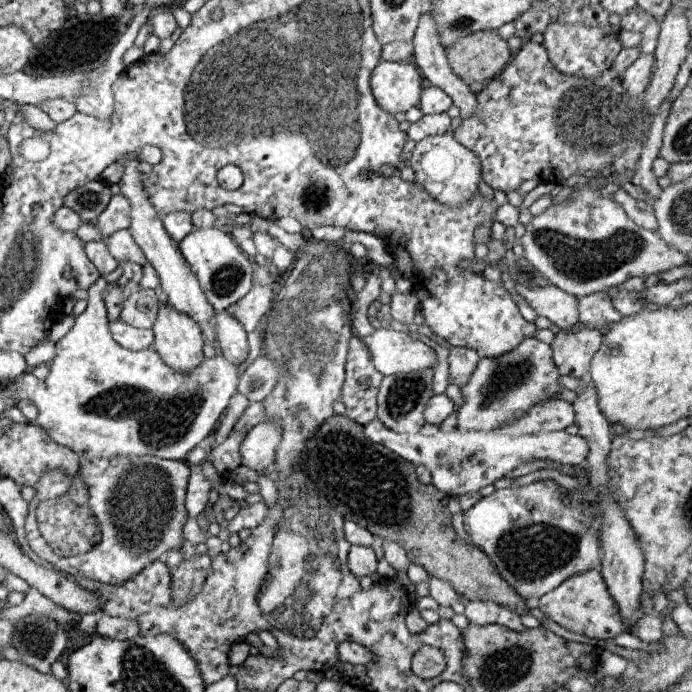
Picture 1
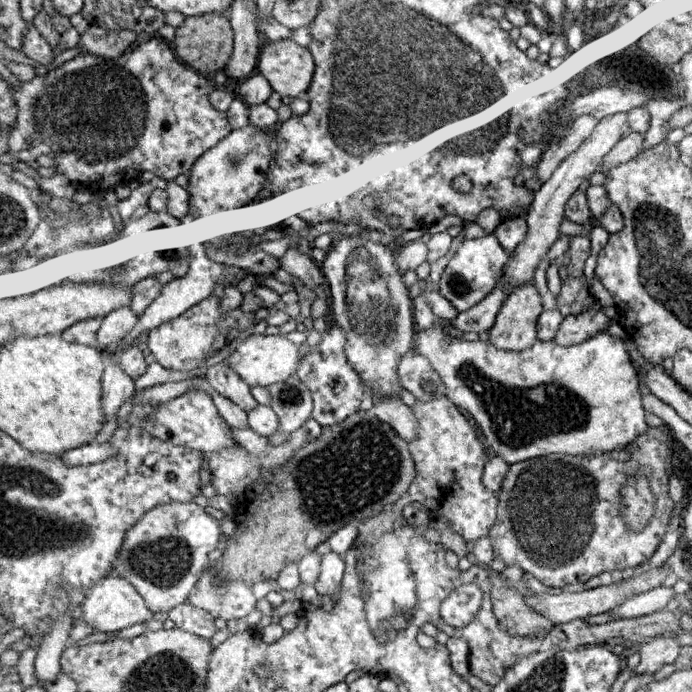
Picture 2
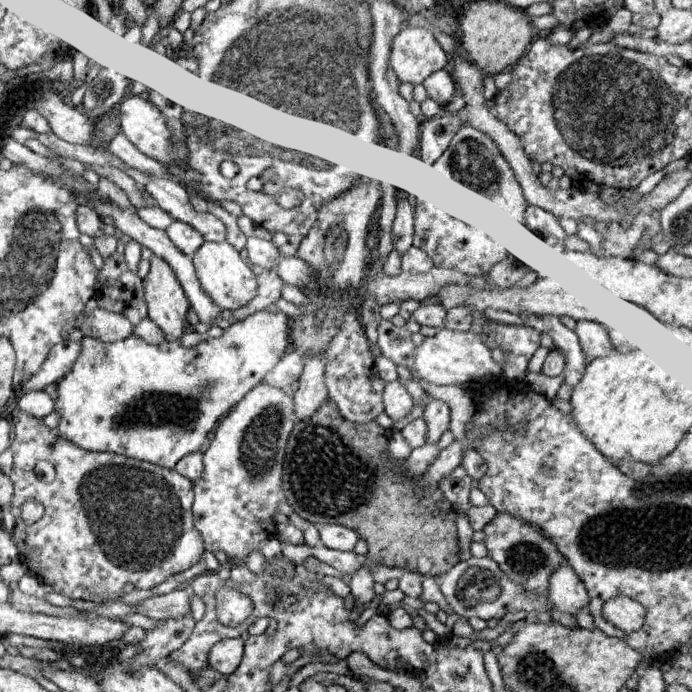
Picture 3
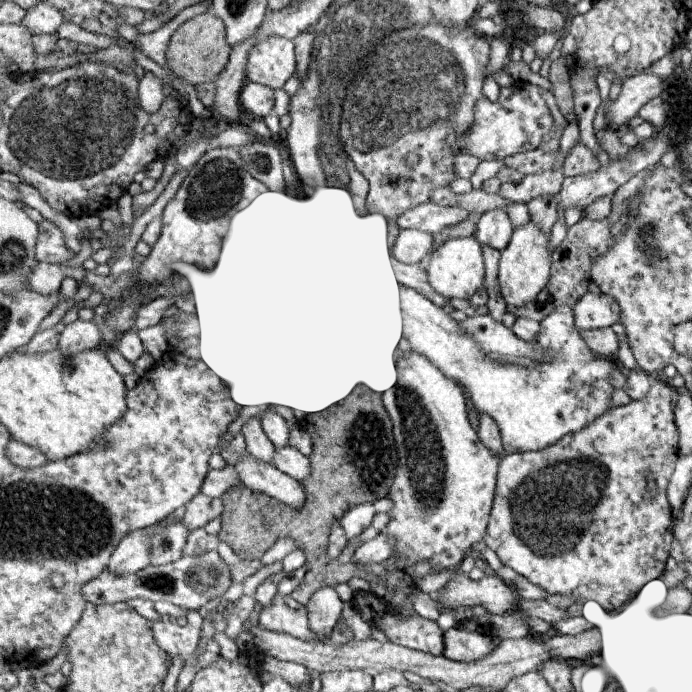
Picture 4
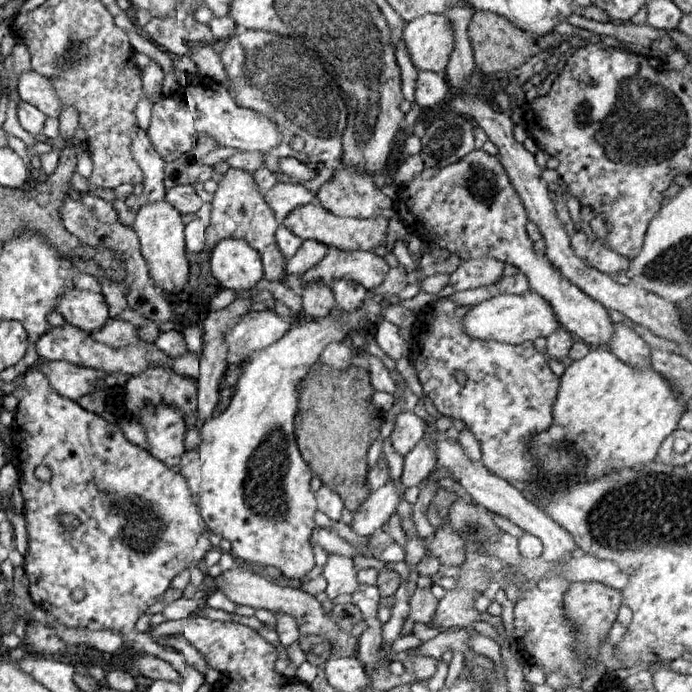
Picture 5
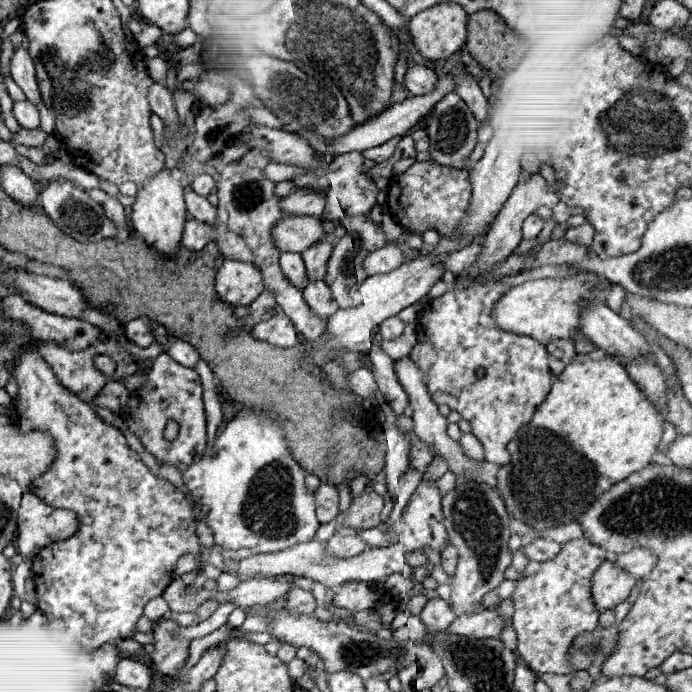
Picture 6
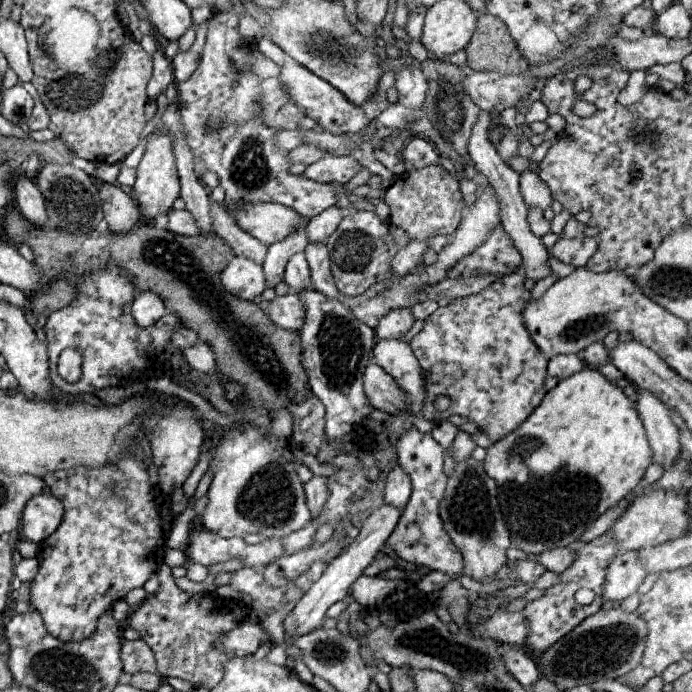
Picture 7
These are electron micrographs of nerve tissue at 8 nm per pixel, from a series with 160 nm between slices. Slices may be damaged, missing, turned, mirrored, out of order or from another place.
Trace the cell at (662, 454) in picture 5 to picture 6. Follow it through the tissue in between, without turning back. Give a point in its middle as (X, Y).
(688, 452)

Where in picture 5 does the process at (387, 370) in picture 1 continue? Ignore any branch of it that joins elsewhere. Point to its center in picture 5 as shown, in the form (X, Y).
(517, 320)

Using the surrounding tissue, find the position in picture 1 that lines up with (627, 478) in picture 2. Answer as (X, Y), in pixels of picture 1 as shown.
(66, 472)

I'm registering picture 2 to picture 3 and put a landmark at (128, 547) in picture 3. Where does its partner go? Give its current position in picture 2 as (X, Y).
(560, 543)

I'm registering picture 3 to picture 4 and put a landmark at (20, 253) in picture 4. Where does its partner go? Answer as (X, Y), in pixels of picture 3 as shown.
(677, 242)

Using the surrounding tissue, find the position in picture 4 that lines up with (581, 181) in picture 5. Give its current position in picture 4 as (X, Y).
(110, 189)

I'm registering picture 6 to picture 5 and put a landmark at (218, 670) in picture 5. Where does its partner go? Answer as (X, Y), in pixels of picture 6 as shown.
(220, 687)

